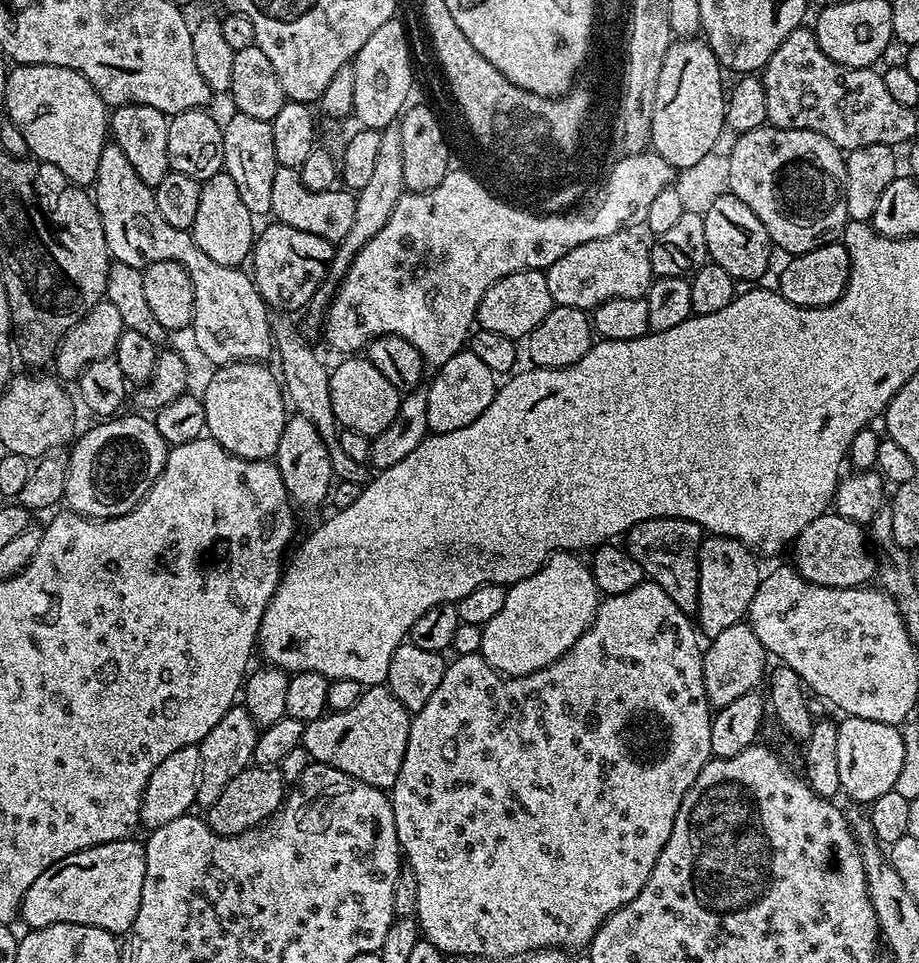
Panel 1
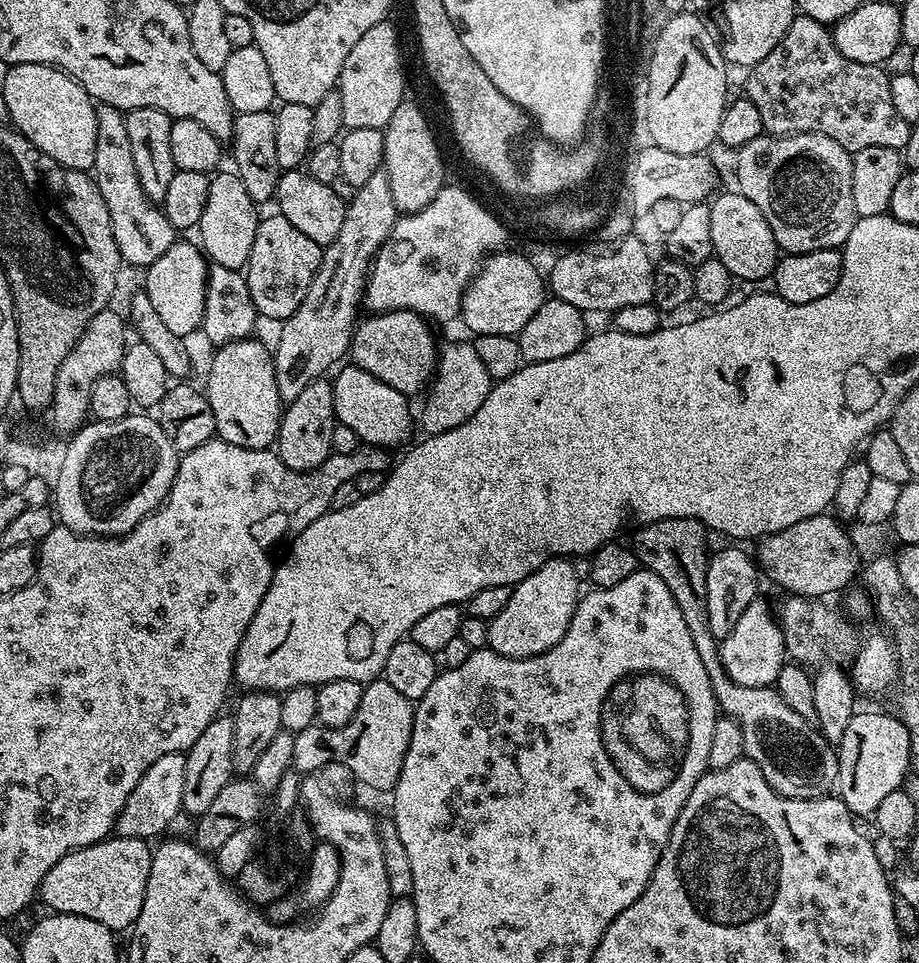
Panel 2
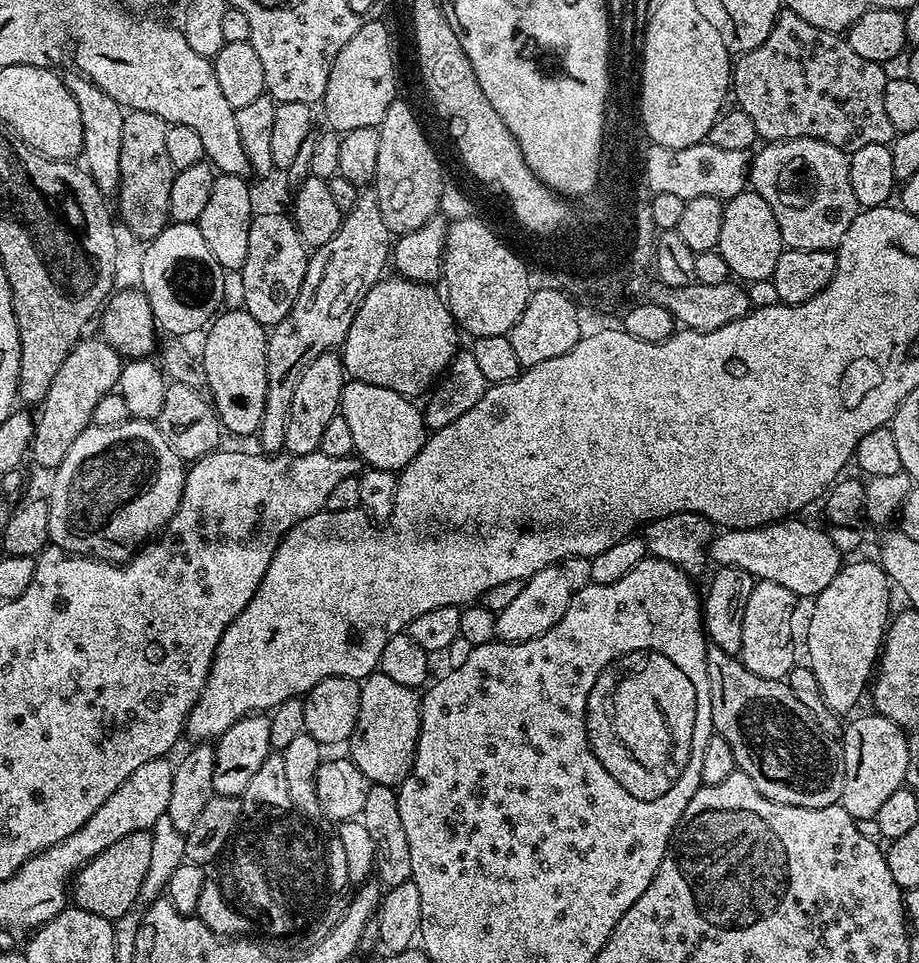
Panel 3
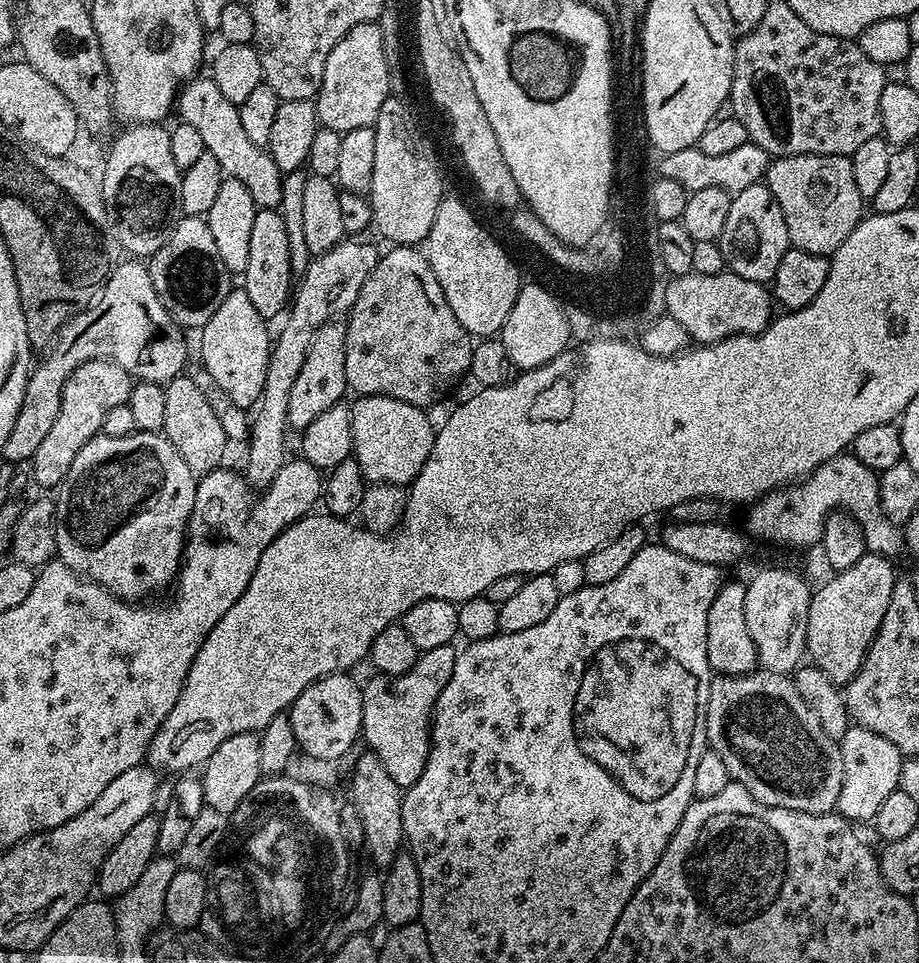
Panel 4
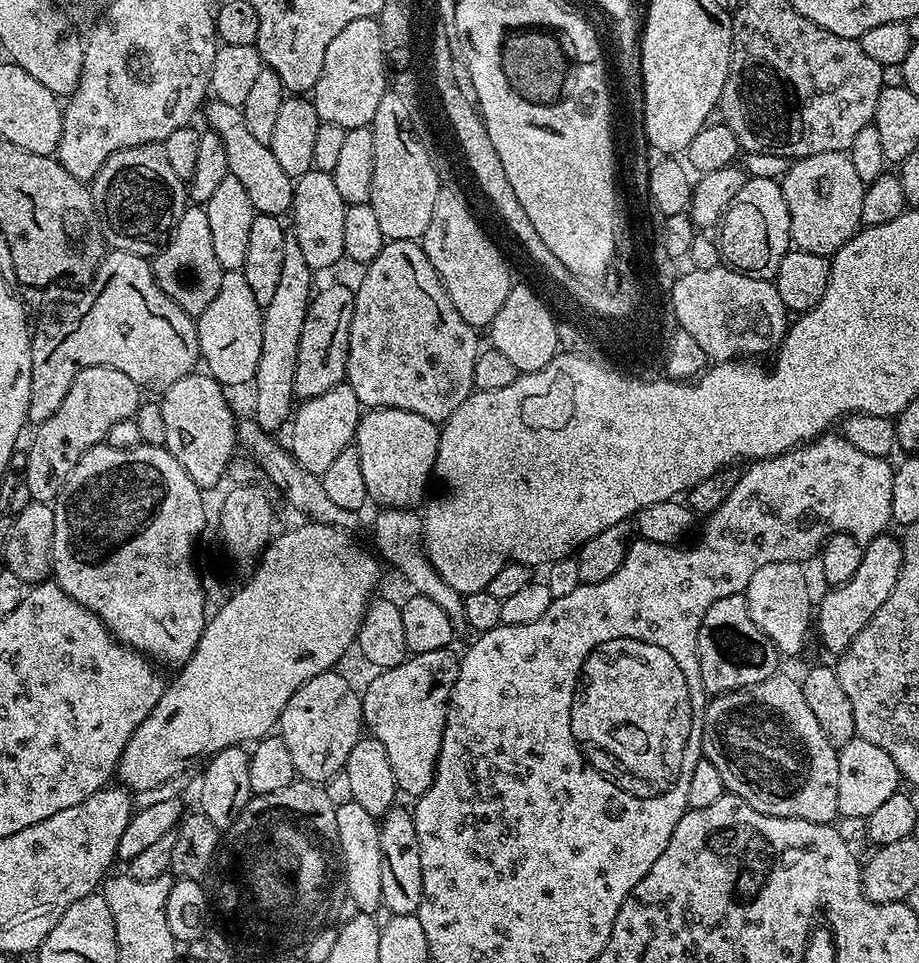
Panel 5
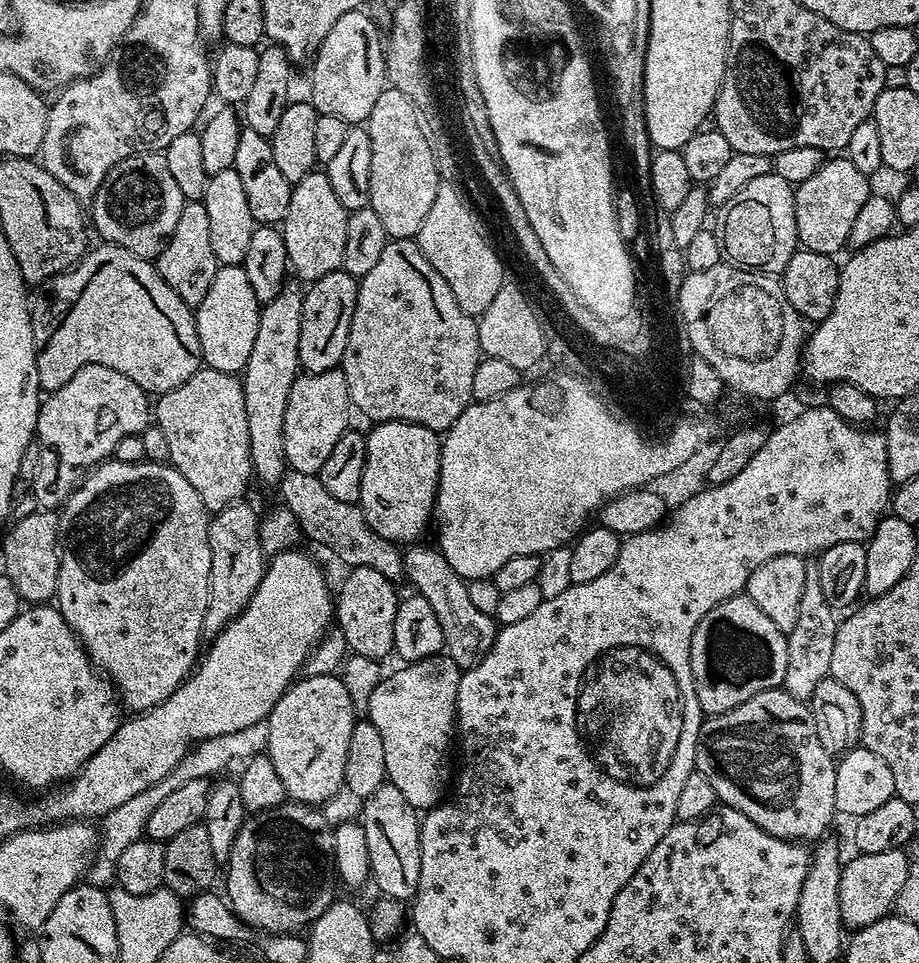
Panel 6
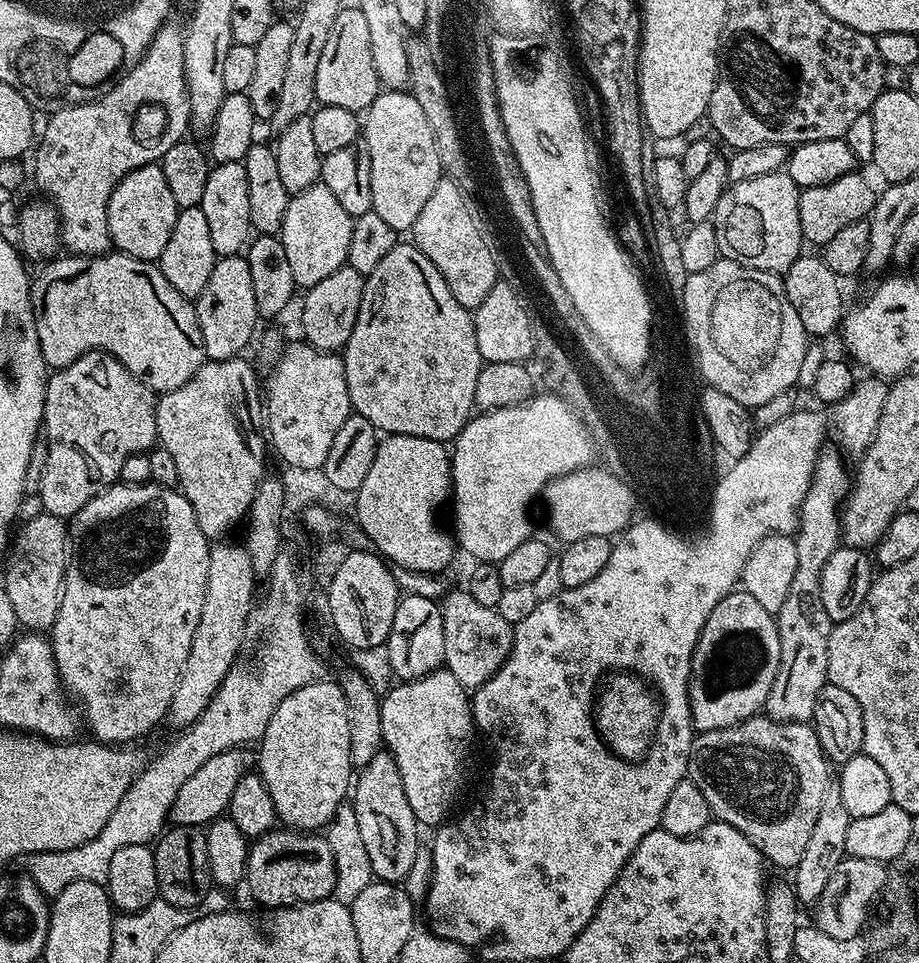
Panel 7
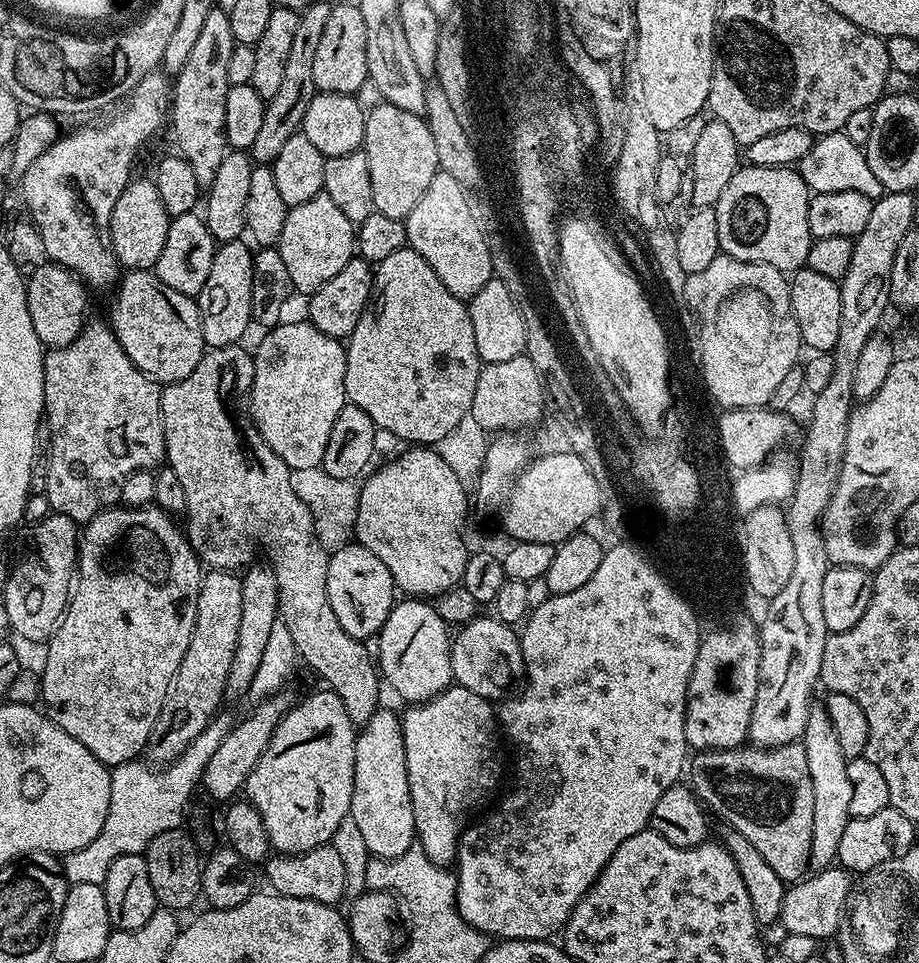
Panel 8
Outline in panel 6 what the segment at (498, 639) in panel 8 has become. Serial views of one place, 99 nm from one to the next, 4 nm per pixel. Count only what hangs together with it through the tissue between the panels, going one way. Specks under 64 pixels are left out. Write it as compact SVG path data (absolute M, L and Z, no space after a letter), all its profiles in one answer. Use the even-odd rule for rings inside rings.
M416 542L403 549L404 574L407 583L412 583L415 591L434 609L434 615L442 626L444 652L462 670L473 668L490 650L494 642L498 625L491 616L482 614L470 603L470 594L466 581L456 573L454 566L446 562L439 547L427 548L424 542Z

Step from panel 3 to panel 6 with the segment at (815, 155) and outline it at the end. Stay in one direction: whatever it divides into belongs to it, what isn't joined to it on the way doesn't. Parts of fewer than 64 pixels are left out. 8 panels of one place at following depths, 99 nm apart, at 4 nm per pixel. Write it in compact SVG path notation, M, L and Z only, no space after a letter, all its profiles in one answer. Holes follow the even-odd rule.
M828 158L820 165L819 170L806 178L806 182L795 185L796 239L799 247L835 257L836 251L847 245L850 226L854 226L858 210L862 210L862 205L869 198L868 184L869 177L854 167L854 162L846 158Z

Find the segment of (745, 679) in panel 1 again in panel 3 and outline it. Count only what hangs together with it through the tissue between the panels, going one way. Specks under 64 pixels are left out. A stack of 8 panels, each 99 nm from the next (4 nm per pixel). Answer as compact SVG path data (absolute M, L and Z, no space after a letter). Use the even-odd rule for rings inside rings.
M755 581L750 590L750 598L746 598L746 614L742 618L742 646L738 659L744 663L750 674L758 674L762 678L784 680L788 671L797 663L796 644L792 641L792 615L796 612L798 597L786 586L778 586L778 582Z

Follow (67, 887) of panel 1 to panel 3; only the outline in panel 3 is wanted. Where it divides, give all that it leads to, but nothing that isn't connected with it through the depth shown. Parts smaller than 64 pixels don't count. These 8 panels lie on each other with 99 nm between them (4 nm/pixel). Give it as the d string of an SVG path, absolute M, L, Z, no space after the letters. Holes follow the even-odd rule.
M151 831L126 834L126 838L114 842L114 846L102 850L102 854L98 854L89 864L81 868L70 888L70 896L75 907L113 922L133 911L140 900L146 870L150 870L151 841Z

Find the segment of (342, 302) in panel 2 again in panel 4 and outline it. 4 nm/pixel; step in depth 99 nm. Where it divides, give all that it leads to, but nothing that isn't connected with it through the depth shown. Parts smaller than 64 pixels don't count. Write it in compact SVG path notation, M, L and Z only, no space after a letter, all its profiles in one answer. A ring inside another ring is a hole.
M345 238L330 250L313 255L308 269L299 277L286 312L288 321L280 337L275 337L266 366L264 389L250 416L250 431L246 441L249 446L248 465L242 468L242 472L253 489L263 490L272 484L278 470L282 470L286 462L284 432L289 431L286 402L290 402L290 389L294 386L294 378L298 378L298 370L302 370L302 362L306 362L306 350L310 350L314 334L322 325L351 313L377 259L375 246L367 244L364 238Z

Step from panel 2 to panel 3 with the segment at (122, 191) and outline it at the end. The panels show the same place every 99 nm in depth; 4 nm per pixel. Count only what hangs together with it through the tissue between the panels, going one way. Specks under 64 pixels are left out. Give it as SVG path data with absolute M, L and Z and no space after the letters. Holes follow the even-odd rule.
M73 74L66 80L68 89L74 94L74 102L78 102L78 110L82 110L82 138L84 151L82 164L89 176L105 194L116 194L120 191L120 167L122 166L122 122L126 115L110 94L102 91L87 76Z

